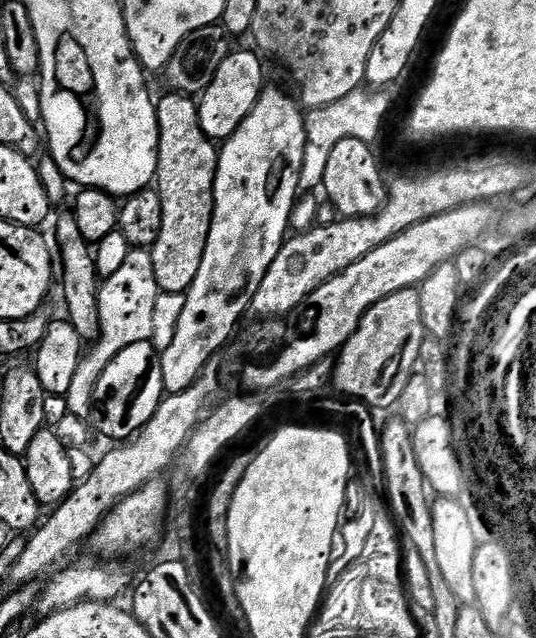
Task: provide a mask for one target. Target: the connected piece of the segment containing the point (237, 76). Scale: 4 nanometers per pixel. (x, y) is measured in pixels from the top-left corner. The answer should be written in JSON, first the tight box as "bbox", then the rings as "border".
{"bbox":[197,51,264,142],"border":[[[231,51],[229,56],[220,62],[220,70],[216,70],[216,78],[208,82],[208,86],[200,94],[197,101],[200,114],[200,126],[204,134],[215,142],[224,142],[248,118],[252,106],[260,98],[264,81],[262,81],[263,57],[257,51],[250,52]]]}

